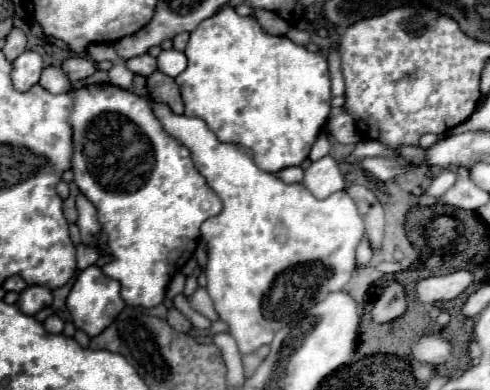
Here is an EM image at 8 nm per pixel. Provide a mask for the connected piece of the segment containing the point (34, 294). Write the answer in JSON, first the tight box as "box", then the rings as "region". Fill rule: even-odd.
{"box":[17,286,53,316],"region":[[[27,286],[21,294],[19,294],[19,300],[17,300],[17,306],[21,312],[33,316],[37,314],[41,308],[47,308],[51,306],[53,302],[53,296],[51,296],[51,290],[45,288],[45,286]]]}

